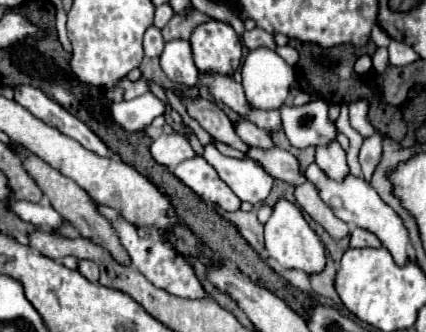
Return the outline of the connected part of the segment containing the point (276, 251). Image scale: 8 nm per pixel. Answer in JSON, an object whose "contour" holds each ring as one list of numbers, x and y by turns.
{"contour":[[287,200,277,202,271,218,265,224,265,248,269,258,275,260,277,266,281,266,283,270,301,270,307,276,313,276,313,274,321,274,327,264,325,244,321,242,319,234,307,224,301,210]]}

